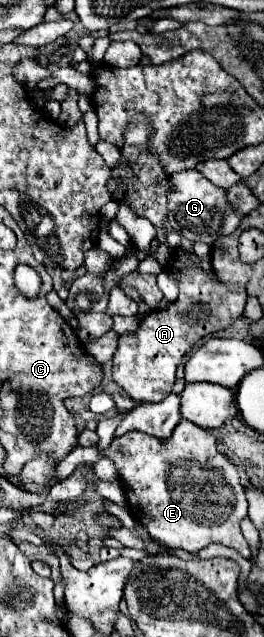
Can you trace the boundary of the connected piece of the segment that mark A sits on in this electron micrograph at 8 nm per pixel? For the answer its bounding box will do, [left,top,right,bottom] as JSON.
[114,251,244,403]

